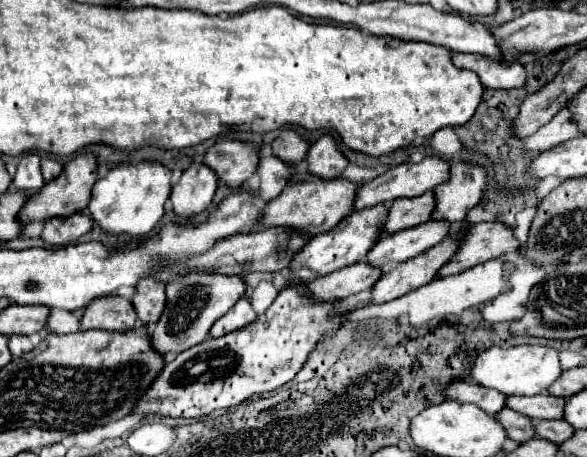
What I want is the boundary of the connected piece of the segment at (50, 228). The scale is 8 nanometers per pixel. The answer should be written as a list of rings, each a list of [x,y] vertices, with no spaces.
[[[74,212],[68,218],[50,218],[42,230],[42,240],[50,246],[64,246],[76,242],[80,236],[90,232],[94,222],[84,212]]]

